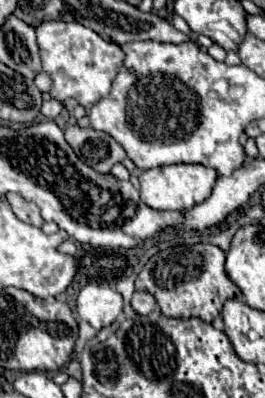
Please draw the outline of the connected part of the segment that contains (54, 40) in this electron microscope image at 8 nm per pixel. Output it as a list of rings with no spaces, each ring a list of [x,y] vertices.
[[[48,21],[44,25],[38,25],[36,35],[40,45],[42,67],[52,77],[50,95],[54,99],[64,101],[68,97],[74,97],[80,105],[90,109],[98,99],[110,93],[110,85],[116,77],[116,71],[124,61],[124,53],[116,43],[104,41],[96,31],[80,23],[64,21]]]

